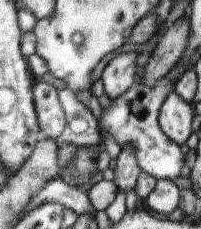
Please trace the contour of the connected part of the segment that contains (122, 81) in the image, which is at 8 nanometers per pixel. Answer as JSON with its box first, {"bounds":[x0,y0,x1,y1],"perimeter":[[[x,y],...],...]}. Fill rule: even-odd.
{"bounds":[102,51,137,100],"perimeter":[[[133,51],[121,52],[107,63],[102,79],[104,93],[111,100],[121,97],[137,81],[137,54]]]}

